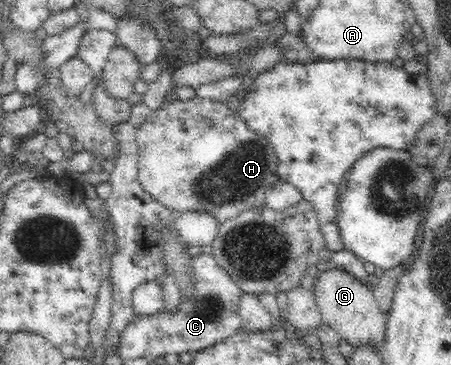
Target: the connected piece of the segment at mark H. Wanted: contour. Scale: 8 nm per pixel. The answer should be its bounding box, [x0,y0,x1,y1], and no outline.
[135,97,280,224]

